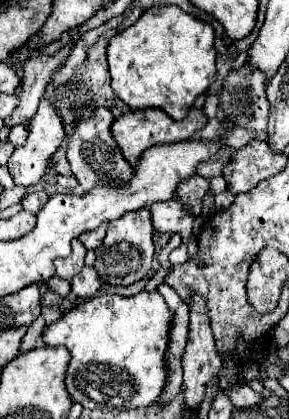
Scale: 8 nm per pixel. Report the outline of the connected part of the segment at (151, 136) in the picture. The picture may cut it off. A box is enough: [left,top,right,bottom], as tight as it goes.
[110,108,208,166]

